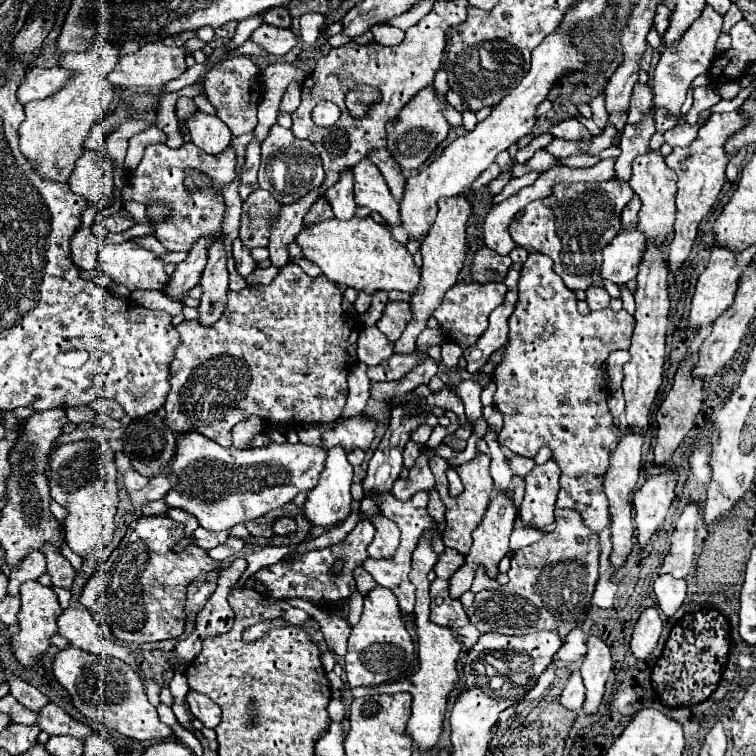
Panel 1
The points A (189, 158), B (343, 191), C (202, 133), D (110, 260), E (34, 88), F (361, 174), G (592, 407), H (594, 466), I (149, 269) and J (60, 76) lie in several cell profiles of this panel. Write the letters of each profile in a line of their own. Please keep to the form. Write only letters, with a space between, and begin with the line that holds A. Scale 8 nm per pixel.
A
B
C
D I
E J
F
G H

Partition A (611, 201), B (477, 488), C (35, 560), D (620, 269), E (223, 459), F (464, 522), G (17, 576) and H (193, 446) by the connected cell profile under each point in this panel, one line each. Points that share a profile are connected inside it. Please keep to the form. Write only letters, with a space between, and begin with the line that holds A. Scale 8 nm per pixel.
A
B F
C G
D
E H

